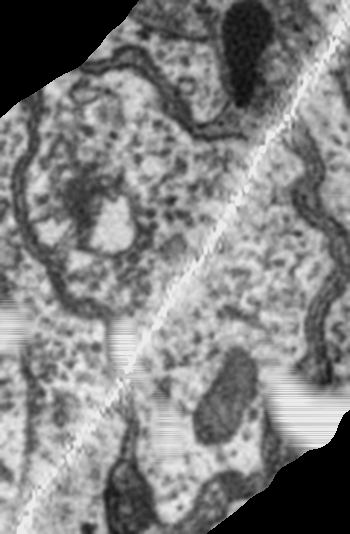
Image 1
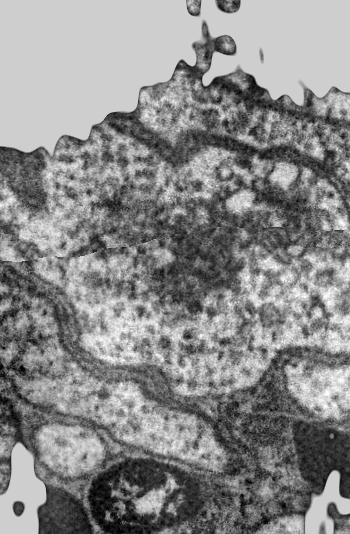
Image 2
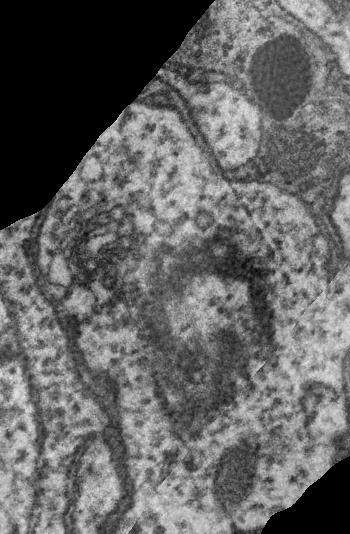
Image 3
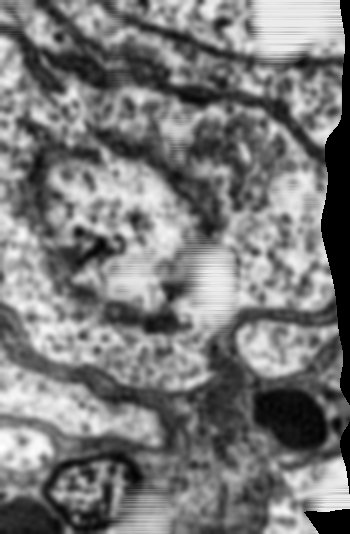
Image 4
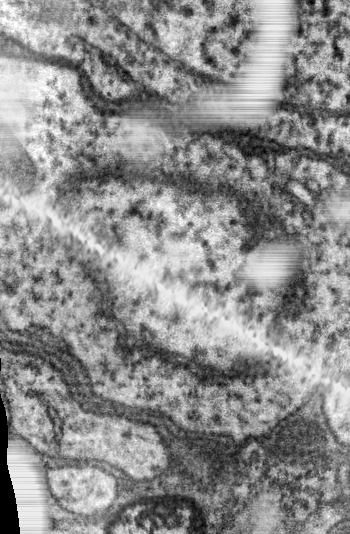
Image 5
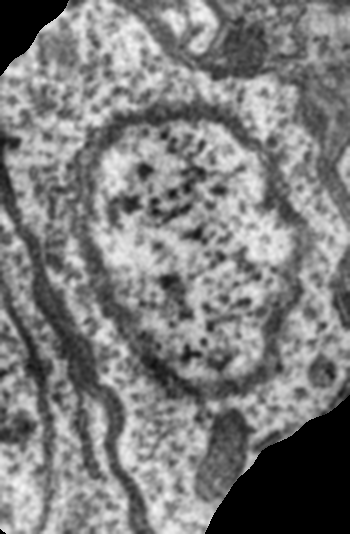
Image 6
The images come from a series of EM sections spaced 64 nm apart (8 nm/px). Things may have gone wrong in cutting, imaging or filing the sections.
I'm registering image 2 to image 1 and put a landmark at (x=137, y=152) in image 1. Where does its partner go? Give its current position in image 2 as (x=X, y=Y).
(x=310, y=290)

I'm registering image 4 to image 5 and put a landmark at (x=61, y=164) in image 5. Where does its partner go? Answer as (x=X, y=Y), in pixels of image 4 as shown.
(x=12, y=131)

